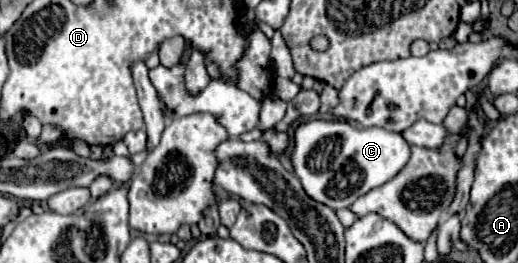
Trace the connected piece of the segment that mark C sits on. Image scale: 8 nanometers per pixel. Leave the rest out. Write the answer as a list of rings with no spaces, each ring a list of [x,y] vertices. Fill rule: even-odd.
[[[346,119],[302,121],[294,129],[292,143],[294,147],[290,151],[290,161],[304,191],[314,201],[324,203],[332,209],[350,207],[370,189],[390,181],[410,159],[410,145],[400,133],[382,127],[360,129]]]

